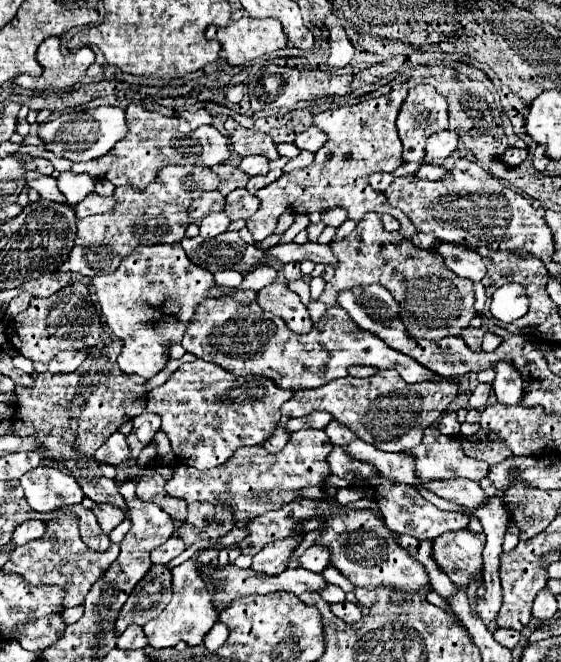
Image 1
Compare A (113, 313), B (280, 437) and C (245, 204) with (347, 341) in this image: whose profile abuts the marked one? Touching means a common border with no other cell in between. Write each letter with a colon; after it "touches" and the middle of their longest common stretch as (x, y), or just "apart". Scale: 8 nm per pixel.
A: touches (192, 318)
B: apart
C: apart

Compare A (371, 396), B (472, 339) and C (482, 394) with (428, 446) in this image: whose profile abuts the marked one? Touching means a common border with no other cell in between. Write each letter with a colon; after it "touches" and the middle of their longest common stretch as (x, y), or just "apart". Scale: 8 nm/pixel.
A: touches (422, 436)
B: apart
C: apart

